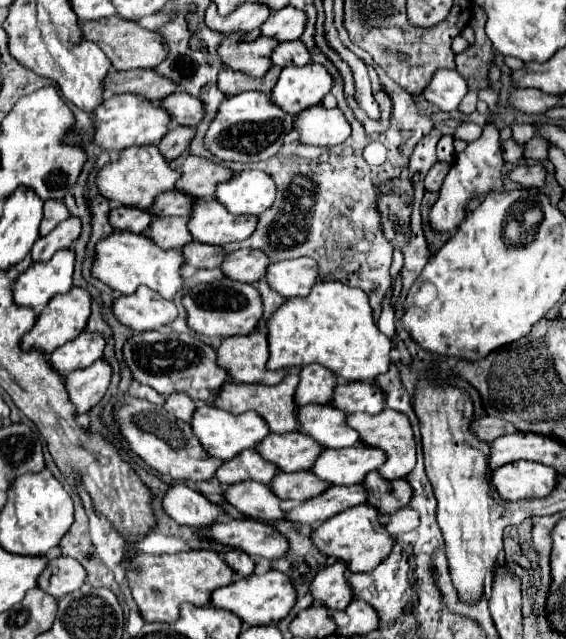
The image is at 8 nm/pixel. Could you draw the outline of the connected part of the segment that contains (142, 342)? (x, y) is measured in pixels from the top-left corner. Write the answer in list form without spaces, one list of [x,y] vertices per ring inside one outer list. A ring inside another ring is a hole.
[[[152,330],[144,334],[134,334],[124,346],[124,358],[134,374],[134,380],[152,386],[160,394],[184,392],[192,400],[214,404],[220,390],[230,382],[228,372],[216,362],[214,346],[202,342],[198,336],[192,334],[178,334],[172,330]]]

